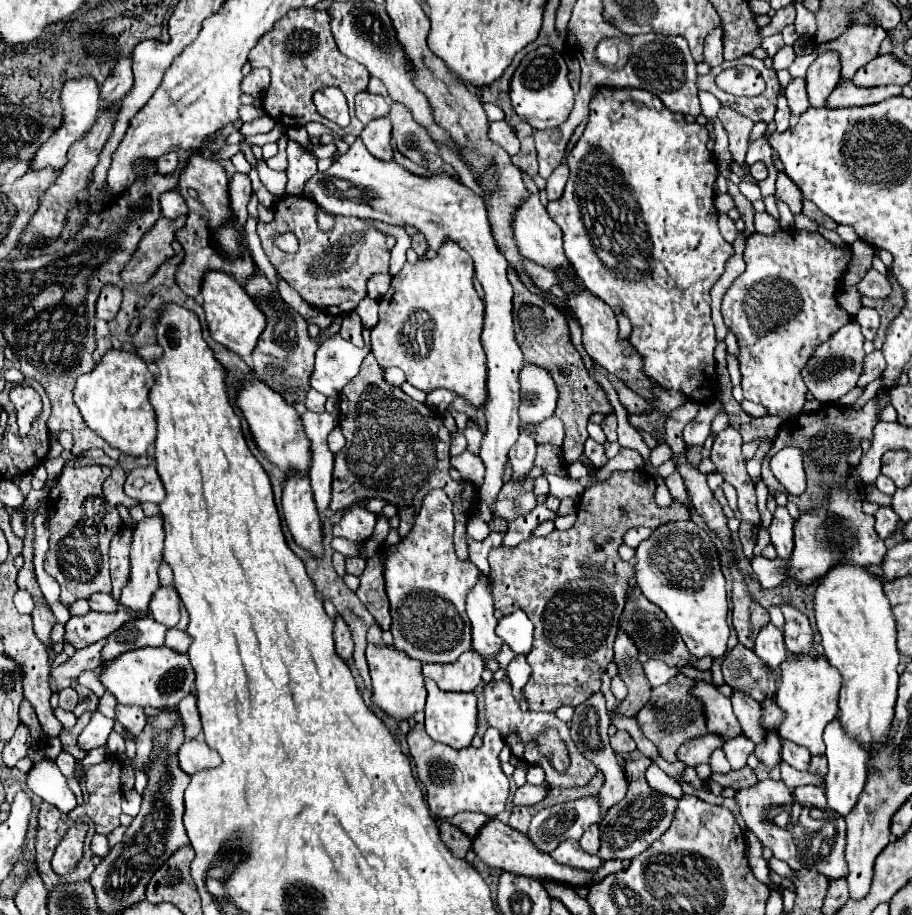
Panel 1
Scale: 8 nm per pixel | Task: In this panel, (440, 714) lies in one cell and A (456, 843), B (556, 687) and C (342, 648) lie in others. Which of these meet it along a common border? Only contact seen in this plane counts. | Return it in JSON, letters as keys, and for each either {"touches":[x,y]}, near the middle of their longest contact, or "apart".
{"A":"apart","B":"apart","C":"apart"}

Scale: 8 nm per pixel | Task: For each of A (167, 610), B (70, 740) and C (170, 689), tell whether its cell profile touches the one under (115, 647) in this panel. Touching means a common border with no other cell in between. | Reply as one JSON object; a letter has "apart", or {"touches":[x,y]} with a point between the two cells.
{"A":{"touches":[157,622]},"B":"apart","C":{"touches":[129,651]}}

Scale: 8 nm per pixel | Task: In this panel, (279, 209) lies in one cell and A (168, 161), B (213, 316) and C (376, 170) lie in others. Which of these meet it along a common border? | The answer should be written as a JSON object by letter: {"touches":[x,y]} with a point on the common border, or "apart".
{"A":"apart","B":"apart","C":{"touches":[350,216]}}

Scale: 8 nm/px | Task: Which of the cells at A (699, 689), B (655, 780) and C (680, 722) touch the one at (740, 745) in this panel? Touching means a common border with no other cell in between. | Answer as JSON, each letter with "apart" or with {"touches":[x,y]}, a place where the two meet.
{"A":{"touches":[734,736]},"B":"apart","C":"apart"}

